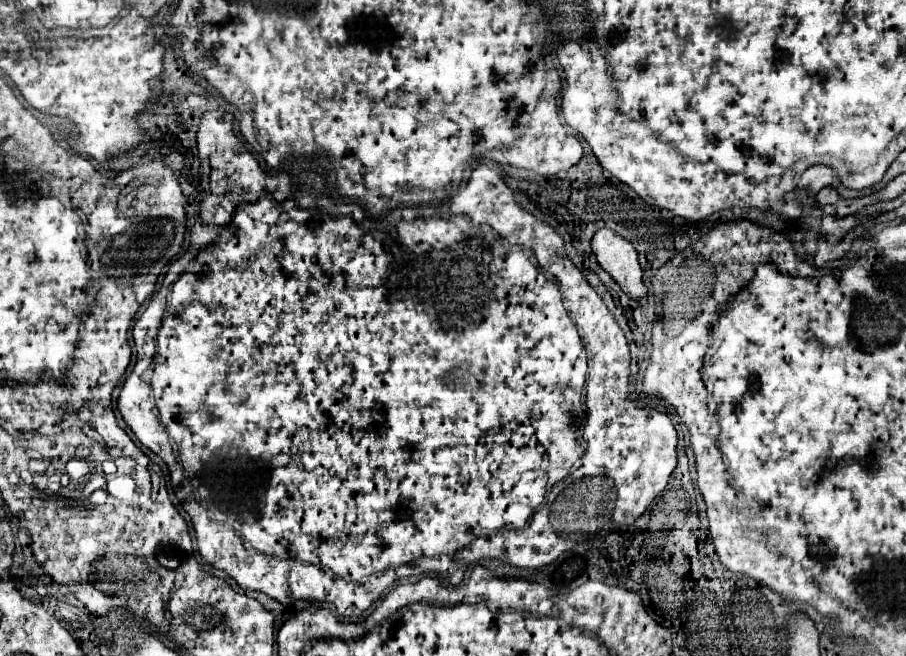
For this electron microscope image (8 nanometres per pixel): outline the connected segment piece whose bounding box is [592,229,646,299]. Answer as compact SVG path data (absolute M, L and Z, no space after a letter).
M598 229L592 239L592 251L600 267L622 287L630 297L644 297L646 285L642 283L642 269L634 245L616 235L612 229Z

